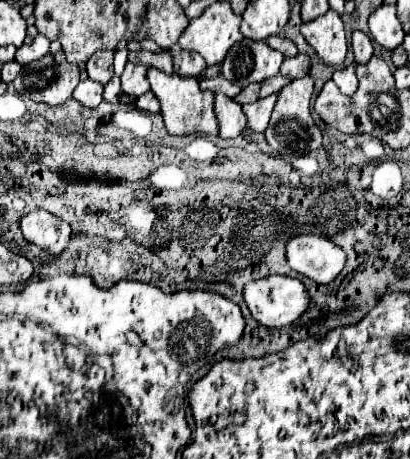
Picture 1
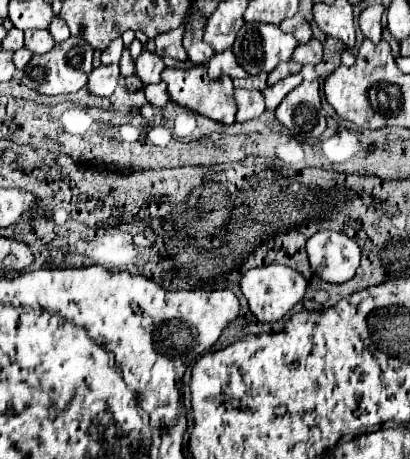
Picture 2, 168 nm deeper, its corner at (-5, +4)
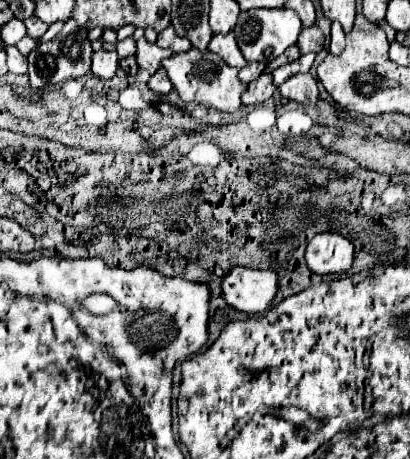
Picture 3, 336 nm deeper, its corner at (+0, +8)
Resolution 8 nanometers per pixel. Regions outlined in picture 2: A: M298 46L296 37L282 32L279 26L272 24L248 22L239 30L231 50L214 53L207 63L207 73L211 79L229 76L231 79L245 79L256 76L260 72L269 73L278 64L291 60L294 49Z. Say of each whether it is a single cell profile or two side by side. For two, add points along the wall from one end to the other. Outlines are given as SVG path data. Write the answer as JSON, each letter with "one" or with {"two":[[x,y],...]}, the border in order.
{"A":{"two":[[231,50],[237,63],[249,75]]}}

